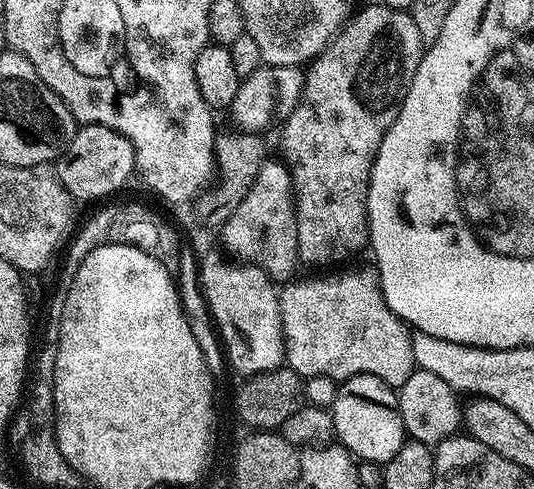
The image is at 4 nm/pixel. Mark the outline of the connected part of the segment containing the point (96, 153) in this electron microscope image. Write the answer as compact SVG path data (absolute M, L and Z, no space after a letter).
M84 124L76 127L73 138L67 143L57 164L57 175L72 200L99 200L102 196L111 196L118 188L123 188L136 171L135 147L129 138L117 130L100 124Z

